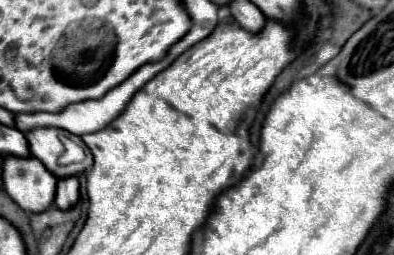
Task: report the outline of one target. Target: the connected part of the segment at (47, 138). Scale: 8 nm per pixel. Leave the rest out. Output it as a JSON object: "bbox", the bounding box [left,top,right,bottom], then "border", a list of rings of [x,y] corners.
{"bbox":[27,128,91,178],"border":[[[35,128],[35,130],[27,132],[27,142],[29,142],[31,154],[35,158],[39,158],[45,164],[45,168],[57,178],[79,176],[91,166],[91,160],[71,164],[71,166],[59,166],[57,164],[57,158],[65,152],[65,148],[59,140],[59,130],[57,128]]]}

